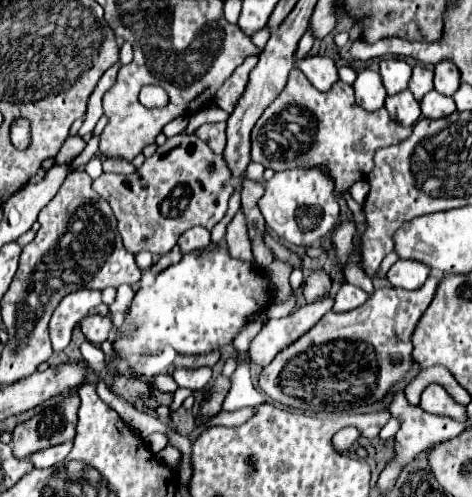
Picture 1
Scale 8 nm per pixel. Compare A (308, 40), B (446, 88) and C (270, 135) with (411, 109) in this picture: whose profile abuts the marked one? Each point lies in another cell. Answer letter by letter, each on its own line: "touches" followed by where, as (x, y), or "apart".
A: apart
B: apart
C: touches (395, 119)

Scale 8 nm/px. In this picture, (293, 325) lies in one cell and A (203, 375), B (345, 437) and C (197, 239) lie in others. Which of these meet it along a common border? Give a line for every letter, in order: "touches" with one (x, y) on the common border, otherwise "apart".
A: apart
B: apart
C: apart

